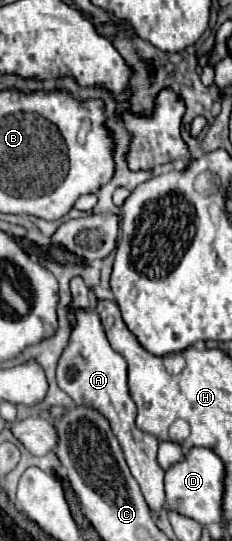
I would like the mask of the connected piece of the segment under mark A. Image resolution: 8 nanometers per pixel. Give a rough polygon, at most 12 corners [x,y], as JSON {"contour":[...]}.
{"contour":[[97,307],[75,309],[57,385],[117,435],[151,511],[165,503],[157,437],[135,425],[127,363]]}

